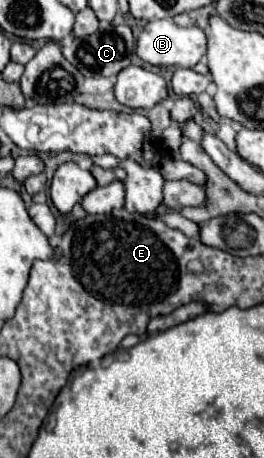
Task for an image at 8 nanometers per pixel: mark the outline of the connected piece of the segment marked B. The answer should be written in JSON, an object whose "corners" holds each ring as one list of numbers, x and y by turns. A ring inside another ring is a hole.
{"corners":[[173,19,149,21,137,39,137,55,151,65,173,65,173,67,195,67,207,51,207,39,203,29,197,25,179,27]]}

